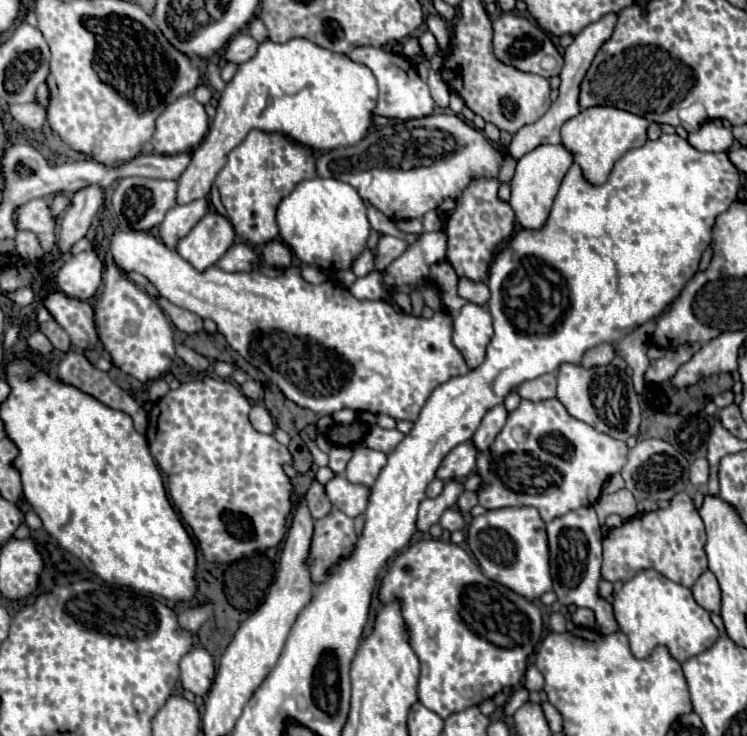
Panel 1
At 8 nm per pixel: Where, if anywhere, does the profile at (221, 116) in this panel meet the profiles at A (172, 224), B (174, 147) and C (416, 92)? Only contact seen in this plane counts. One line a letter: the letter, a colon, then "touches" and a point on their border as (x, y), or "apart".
A: touches (192, 201)
B: touches (204, 137)
C: touches (373, 75)

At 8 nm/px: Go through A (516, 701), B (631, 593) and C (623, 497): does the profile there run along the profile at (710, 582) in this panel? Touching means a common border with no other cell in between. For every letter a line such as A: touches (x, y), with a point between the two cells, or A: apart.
A: apart
B: touches (697, 602)
C: apart

